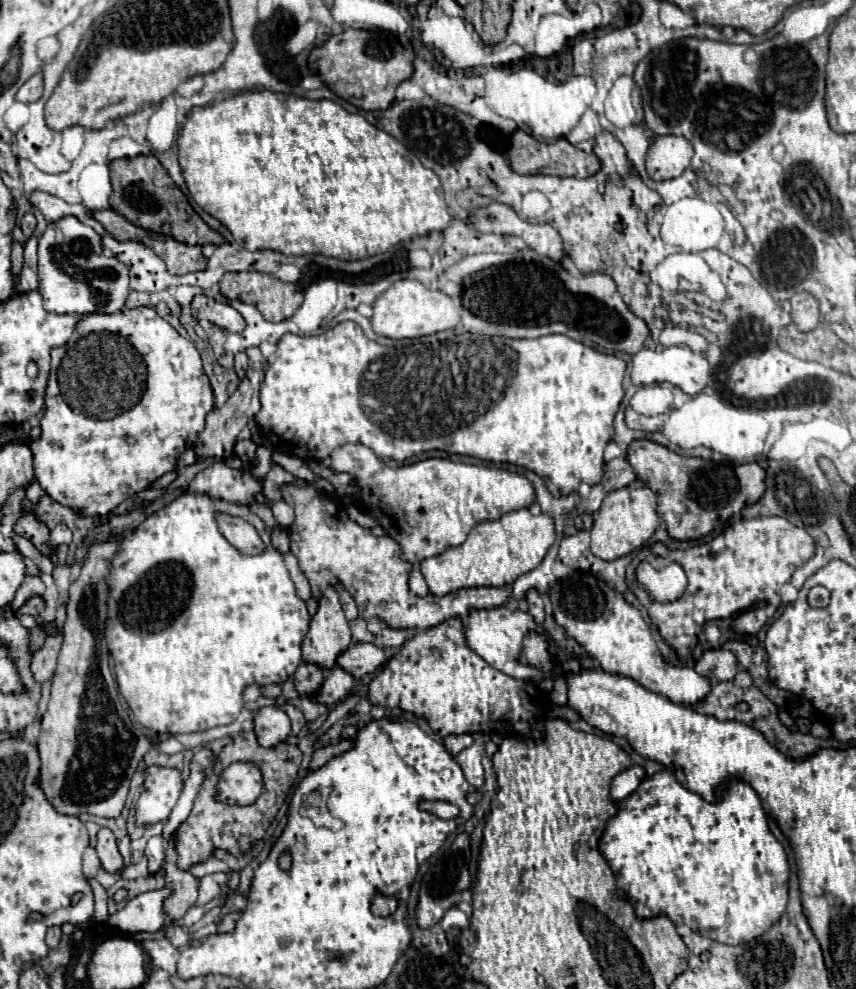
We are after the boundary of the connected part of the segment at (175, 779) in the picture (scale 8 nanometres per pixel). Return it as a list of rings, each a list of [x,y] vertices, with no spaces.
[[[148,766],[144,772],[144,790],[134,804],[136,826],[154,826],[164,822],[170,810],[176,806],[184,788],[184,778],[178,768],[166,766]]]

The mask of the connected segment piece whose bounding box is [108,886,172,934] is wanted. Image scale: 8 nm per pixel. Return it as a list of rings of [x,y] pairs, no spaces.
[[[160,888],[160,890],[150,890],[144,892],[128,904],[118,910],[114,916],[108,918],[112,926],[118,926],[124,932],[160,932],[166,924],[166,912],[164,912],[164,902],[172,894],[170,888]]]

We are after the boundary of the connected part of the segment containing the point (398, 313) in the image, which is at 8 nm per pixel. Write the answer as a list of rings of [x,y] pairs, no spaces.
[[[398,280],[394,282],[380,298],[376,298],[372,328],[376,334],[386,338],[420,338],[450,330],[460,322],[460,312],[450,296],[440,290],[430,290],[416,280]]]

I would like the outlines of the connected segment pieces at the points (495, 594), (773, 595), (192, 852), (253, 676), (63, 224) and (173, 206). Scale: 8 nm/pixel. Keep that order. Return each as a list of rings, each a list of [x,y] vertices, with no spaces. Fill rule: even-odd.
[[[298,480],[296,484],[282,486],[282,490],[284,490],[284,500],[286,500],[290,506],[294,506],[294,512],[296,512],[296,520],[294,520],[294,524],[290,526],[290,540],[292,540],[292,542],[290,542],[290,550],[292,550],[292,554],[296,554],[296,558],[298,558],[298,562],[300,562],[300,568],[302,568],[302,572],[306,574],[310,586],[312,586],[312,596],[314,596],[316,600],[320,598],[320,588],[326,588],[326,584],[334,584],[336,578],[338,578],[338,580],[344,582],[346,590],[348,590],[348,592],[352,594],[352,598],[356,600],[358,612],[360,612],[360,616],[362,616],[364,620],[368,620],[368,618],[380,618],[380,620],[384,620],[390,628],[420,628],[420,630],[426,630],[428,626],[436,626],[436,624],[440,624],[440,622],[444,622],[444,620],[448,620],[448,618],[456,618],[456,616],[458,616],[458,618],[464,618],[466,612],[472,610],[472,608],[496,608],[496,606],[504,606],[504,604],[508,604],[508,602],[512,600],[512,590],[510,590],[510,586],[500,586],[500,588],[498,588],[498,586],[462,588],[462,590],[458,590],[458,592],[450,592],[450,594],[446,594],[446,596],[434,596],[434,594],[426,594],[424,598],[422,598],[422,596],[416,596],[416,594],[410,592],[410,588],[408,588],[408,570],[410,570],[412,564],[408,564],[408,562],[404,562],[404,560],[400,558],[400,548],[398,548],[398,544],[396,544],[390,536],[374,536],[374,534],[370,534],[370,530],[360,528],[356,522],[352,522],[352,520],[346,516],[342,504],[340,504],[338,500],[326,496],[324,492],[318,492],[314,486],[306,484],[304,480]]]
[[[770,516],[770,518],[750,518],[738,520],[724,528],[718,536],[714,536],[706,544],[690,546],[686,550],[670,550],[666,544],[658,542],[642,548],[626,570],[626,582],[630,590],[638,596],[642,604],[646,604],[648,616],[658,626],[662,638],[678,652],[682,660],[690,654],[696,644],[696,634],[704,626],[706,620],[716,618],[734,618],[732,626],[740,634],[756,634],[766,620],[780,606],[780,588],[790,582],[794,570],[802,566],[814,554],[812,536],[792,526],[786,518]],[[648,554],[668,556],[668,560],[676,560],[684,572],[688,572],[688,588],[674,602],[654,602],[646,590],[634,578],[634,562],[636,556]],[[768,602],[764,608],[756,608],[756,604]]]
[[[242,732],[238,734],[232,744],[226,746],[228,754],[228,764],[230,762],[252,762],[262,770],[264,776],[264,792],[260,794],[260,798],[250,804],[250,806],[228,806],[222,804],[218,800],[214,800],[214,792],[216,792],[216,778],[218,776],[208,776],[194,800],[192,812],[188,816],[186,822],[180,824],[180,828],[174,834],[174,844],[176,844],[176,852],[178,852],[178,868],[180,870],[190,870],[194,864],[206,862],[212,854],[214,848],[218,850],[226,850],[232,856],[242,856],[246,854],[268,830],[268,826],[272,824],[274,816],[278,814],[278,808],[284,804],[288,790],[292,786],[292,782],[298,776],[298,768],[302,762],[302,752],[298,750],[298,746],[294,744],[278,744],[274,748],[262,748],[256,740],[254,732]]]
[[[190,492],[182,494],[170,506],[166,506],[166,508],[158,510],[156,514],[148,516],[132,534],[128,534],[120,542],[120,548],[118,548],[116,556],[112,558],[112,564],[110,564],[106,584],[110,588],[106,640],[108,640],[108,650],[110,650],[112,658],[114,658],[116,680],[118,680],[122,696],[126,698],[130,710],[134,712],[134,718],[142,726],[150,728],[156,734],[160,734],[160,732],[170,732],[170,734],[200,732],[200,730],[208,730],[208,728],[214,728],[214,726],[230,724],[230,722],[234,722],[238,718],[240,710],[244,708],[242,692],[244,692],[244,688],[248,684],[264,684],[264,686],[266,684],[284,684],[288,680],[288,676],[292,676],[294,670],[302,664],[300,644],[302,644],[302,638],[304,638],[304,634],[308,630],[308,622],[310,622],[306,602],[296,594],[296,588],[294,588],[294,582],[290,580],[284,558],[270,542],[270,532],[268,532],[266,524],[262,522],[262,518],[258,518],[254,512],[250,512],[248,506],[234,504],[234,502],[228,502],[228,500],[210,498],[208,494],[190,494]],[[220,512],[248,520],[258,530],[260,538],[266,544],[266,550],[260,556],[244,556],[244,554],[240,554],[232,544],[228,544],[228,540],[218,530],[216,514],[220,514]]]
[[[66,216],[58,222],[48,224],[44,230],[40,242],[38,242],[38,280],[40,280],[40,294],[44,298],[44,308],[48,312],[56,314],[90,314],[90,312],[102,312],[112,314],[124,308],[126,296],[128,296],[128,268],[118,262],[116,258],[108,258],[102,250],[102,238],[100,234],[82,224],[76,216]]]
[[[148,154],[148,156],[112,160],[110,178],[112,178],[112,188],[114,188],[114,192],[110,196],[112,210],[116,210],[118,214],[128,218],[132,224],[136,224],[144,230],[150,230],[150,232],[172,236],[178,242],[184,242],[190,246],[224,242],[224,238],[216,230],[212,230],[200,216],[196,216],[194,208],[188,204],[188,198],[174,186],[172,178],[162,168],[162,164],[158,162],[156,156]]]

